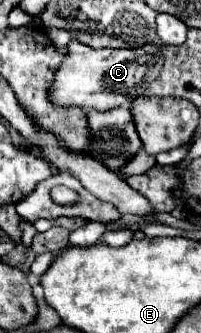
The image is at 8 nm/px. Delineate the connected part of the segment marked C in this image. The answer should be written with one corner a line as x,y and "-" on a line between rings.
70,41
66,59
56,73
56,81
50,87
50,101
60,107
78,105
82,109
108,111
120,105
128,105
130,99
144,95
150,83
160,75
164,55
156,45
144,45
136,49
90,49
82,43

